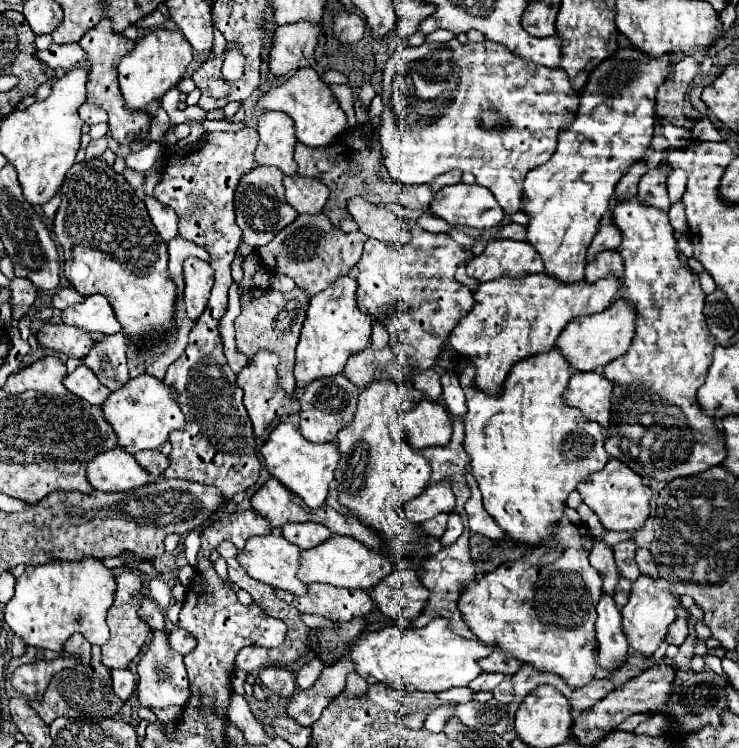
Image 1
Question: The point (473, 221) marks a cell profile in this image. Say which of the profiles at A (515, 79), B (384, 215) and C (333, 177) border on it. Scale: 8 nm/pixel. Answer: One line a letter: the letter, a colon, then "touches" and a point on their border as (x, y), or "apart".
A: touches (493, 196)
B: apart
C: touches (438, 191)

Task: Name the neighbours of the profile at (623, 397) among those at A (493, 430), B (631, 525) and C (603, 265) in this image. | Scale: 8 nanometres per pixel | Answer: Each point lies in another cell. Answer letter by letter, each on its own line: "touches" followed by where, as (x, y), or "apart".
A: touches (606, 451)
B: touches (627, 465)
C: touches (622, 263)

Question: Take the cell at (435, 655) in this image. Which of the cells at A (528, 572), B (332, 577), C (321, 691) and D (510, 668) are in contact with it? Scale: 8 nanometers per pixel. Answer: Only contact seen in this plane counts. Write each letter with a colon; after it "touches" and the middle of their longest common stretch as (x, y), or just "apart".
A: touches (485, 643)
B: apart
C: touches (352, 661)
D: touches (484, 657)

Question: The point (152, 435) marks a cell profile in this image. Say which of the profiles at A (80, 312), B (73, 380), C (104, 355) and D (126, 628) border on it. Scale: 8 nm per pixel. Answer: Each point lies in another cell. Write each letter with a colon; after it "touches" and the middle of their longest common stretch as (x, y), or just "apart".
A: apart
B: touches (106, 398)
C: touches (122, 386)
D: apart

